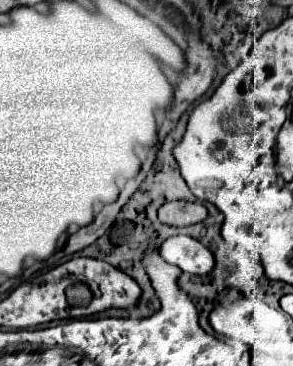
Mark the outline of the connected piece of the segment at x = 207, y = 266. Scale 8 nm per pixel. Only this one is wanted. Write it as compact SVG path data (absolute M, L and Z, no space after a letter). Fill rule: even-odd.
M188 235L168 237L160 245L160 255L166 263L172 263L192 275L206 275L214 267L214 255L210 249Z

